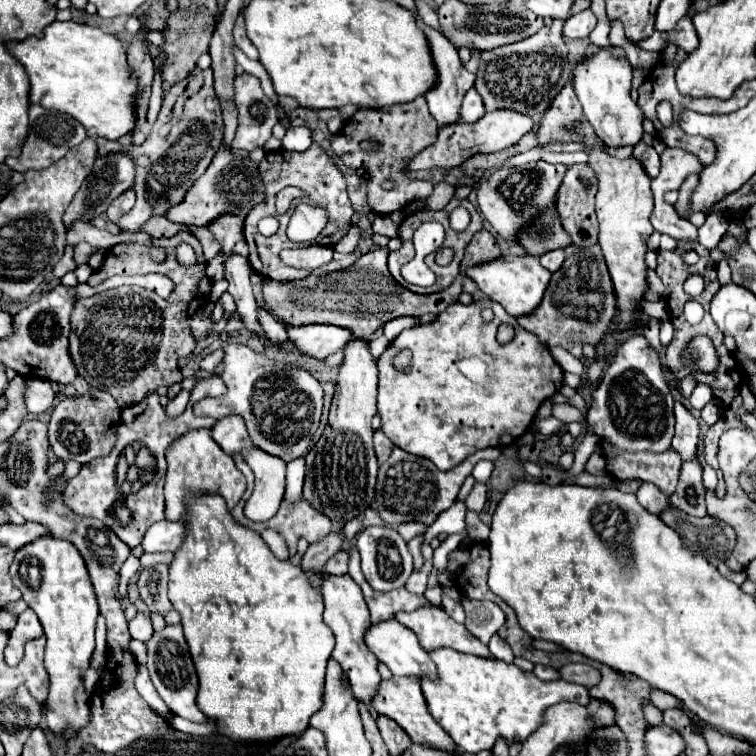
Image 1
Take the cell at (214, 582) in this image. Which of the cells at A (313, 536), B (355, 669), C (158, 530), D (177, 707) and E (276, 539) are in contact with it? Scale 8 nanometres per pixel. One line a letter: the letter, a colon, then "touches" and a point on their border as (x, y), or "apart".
A: touches (243, 524)
B: touches (325, 623)
C: touches (182, 537)
D: touches (195, 671)
E: touches (271, 548)

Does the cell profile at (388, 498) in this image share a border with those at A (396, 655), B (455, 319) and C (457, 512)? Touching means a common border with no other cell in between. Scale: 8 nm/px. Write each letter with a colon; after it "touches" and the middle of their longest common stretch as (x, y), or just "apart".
A: apart
B: touches (435, 464)
C: touches (444, 511)

